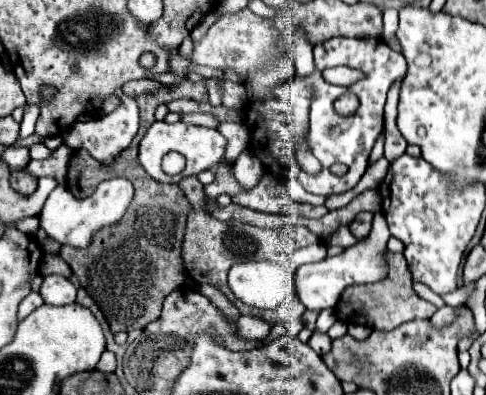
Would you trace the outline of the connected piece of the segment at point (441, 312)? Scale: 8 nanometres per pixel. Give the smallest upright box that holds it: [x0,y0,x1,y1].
[430,306,455,329]

